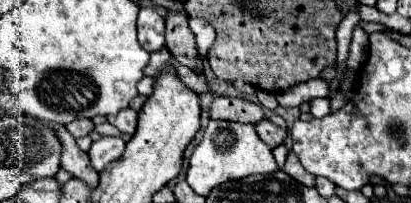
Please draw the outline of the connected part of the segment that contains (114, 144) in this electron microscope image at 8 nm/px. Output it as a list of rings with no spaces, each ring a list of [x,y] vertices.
[[[101,137],[99,141],[95,141],[89,149],[89,159],[91,159],[91,167],[101,173],[105,169],[107,163],[115,161],[117,157],[121,157],[125,149],[125,141],[121,137]]]

